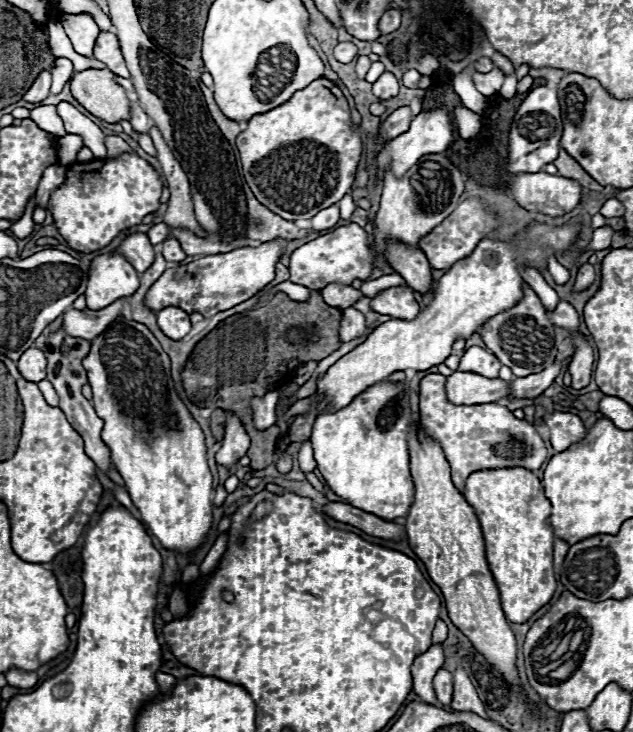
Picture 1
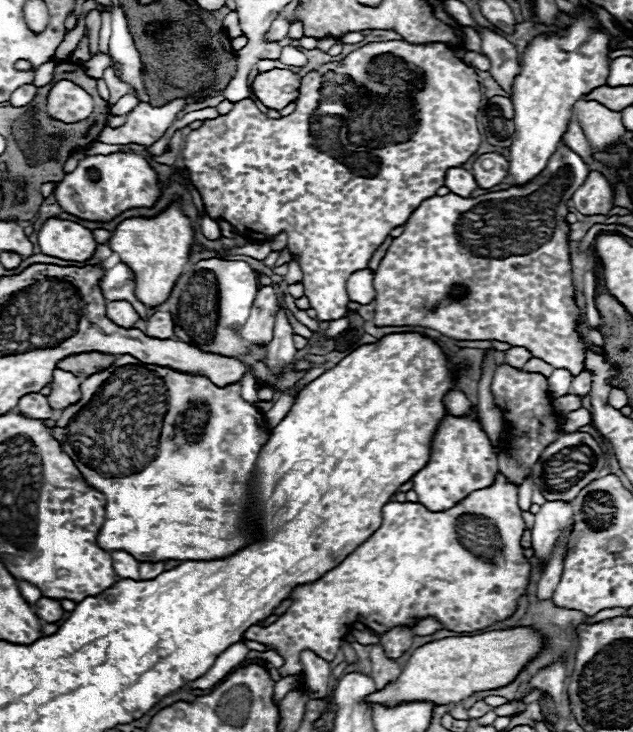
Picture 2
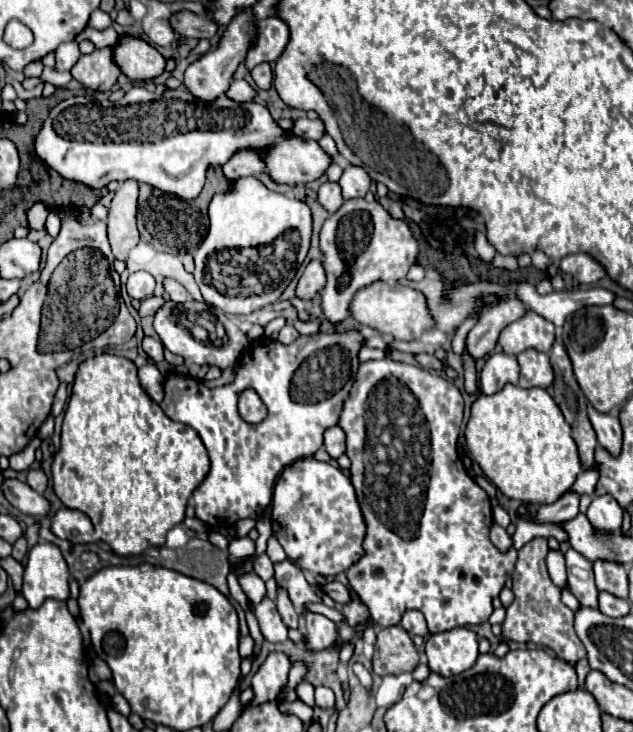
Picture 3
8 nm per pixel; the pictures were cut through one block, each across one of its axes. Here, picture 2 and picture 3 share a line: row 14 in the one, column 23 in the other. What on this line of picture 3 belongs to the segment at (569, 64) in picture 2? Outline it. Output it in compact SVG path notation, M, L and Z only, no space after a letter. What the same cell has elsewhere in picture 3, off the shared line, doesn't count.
M38 542L28 552L22 594L30 608L40 608L46 598L68 600L68 566L60 548L52 542Z

